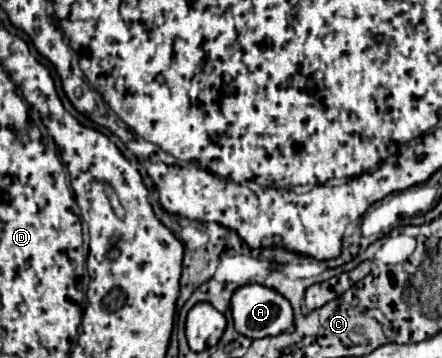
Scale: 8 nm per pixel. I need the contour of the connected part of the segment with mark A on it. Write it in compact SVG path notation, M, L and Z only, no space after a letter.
M258 283L242 285L232 295L232 317L234 327L238 333L250 337L250 339L262 339L262 337L274 337L290 329L292 325L292 305L286 297L282 297L278 291L268 289Z

